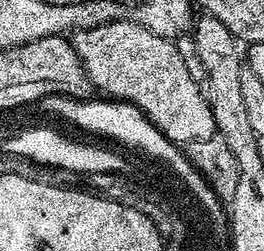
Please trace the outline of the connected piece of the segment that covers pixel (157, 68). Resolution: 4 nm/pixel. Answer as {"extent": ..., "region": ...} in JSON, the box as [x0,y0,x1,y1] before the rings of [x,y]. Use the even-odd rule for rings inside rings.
{"extent":[71,17,217,145],"region":[[[122,17],[89,31],[76,32],[71,42],[98,92],[106,91],[104,94],[114,100],[132,103],[173,143],[187,145],[217,134],[209,100],[199,93],[199,85],[191,81],[174,40],[156,36],[143,24]]]}

